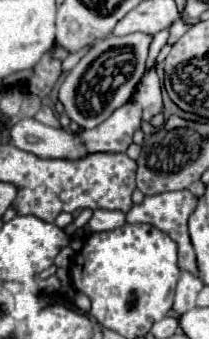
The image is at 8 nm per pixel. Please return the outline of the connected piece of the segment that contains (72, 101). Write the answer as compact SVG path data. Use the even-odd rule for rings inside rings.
M134 32L128 36L106 36L98 40L90 48L90 52L66 74L58 100L64 106L64 112L72 122L76 122L80 128L96 128L100 122L104 122L116 108L126 104L136 84L140 82L144 70L146 70L146 56L150 46L150 36Z

